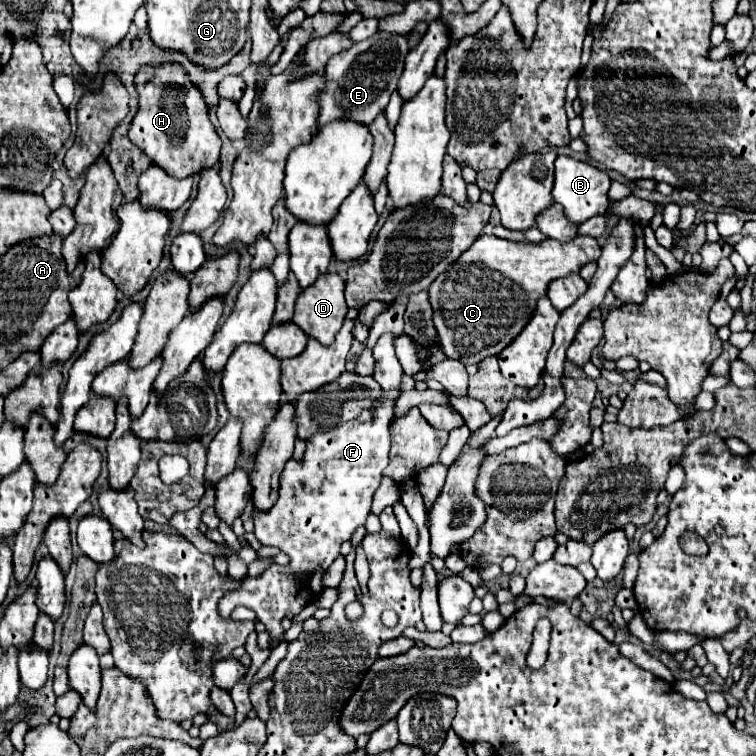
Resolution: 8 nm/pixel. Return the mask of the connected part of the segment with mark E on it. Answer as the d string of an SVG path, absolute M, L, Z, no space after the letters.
M377 32L371 38L357 42L349 50L333 56L325 66L325 88L317 96L317 130L333 120L353 120L369 126L387 108L389 98L397 88L407 52L407 38Z

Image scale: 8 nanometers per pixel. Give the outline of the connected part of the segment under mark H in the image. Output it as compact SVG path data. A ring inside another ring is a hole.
M163 64L159 68L145 66L135 76L135 86L139 92L139 112L129 128L133 144L175 178L187 178L219 164L221 140L209 122L201 92L187 80L179 64Z

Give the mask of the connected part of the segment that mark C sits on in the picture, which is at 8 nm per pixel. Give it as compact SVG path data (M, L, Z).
M481 234L429 288L433 322L445 356L463 364L479 364L489 356L497 356L527 326L537 300L547 294L547 286L557 278L579 272L589 262L597 262L599 254L599 242L581 234L565 244L557 240L515 244L493 234Z

